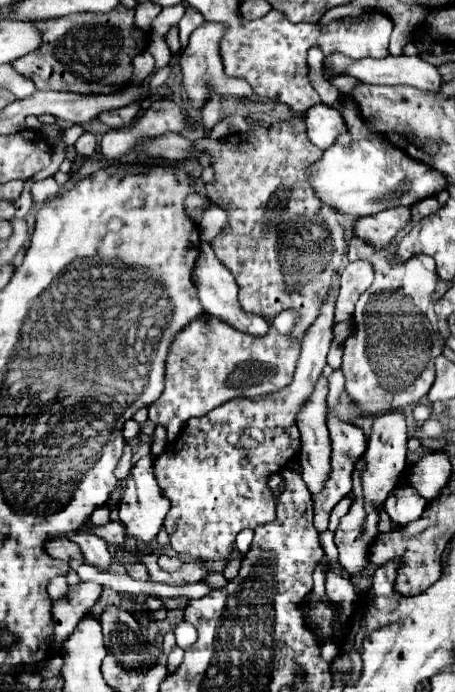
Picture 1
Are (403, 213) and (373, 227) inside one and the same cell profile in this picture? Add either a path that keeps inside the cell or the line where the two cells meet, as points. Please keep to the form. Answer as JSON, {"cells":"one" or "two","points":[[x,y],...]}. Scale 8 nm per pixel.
{"cells":"one","points":[[387,219]]}

